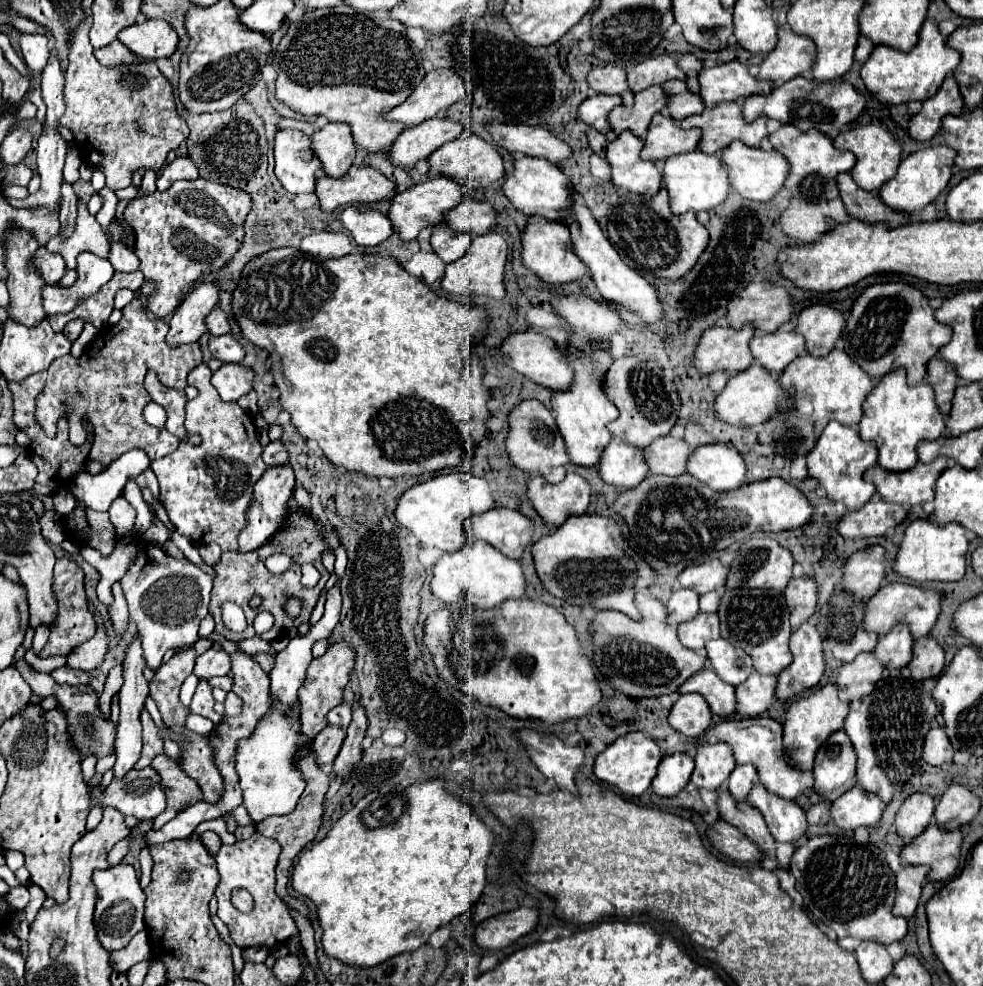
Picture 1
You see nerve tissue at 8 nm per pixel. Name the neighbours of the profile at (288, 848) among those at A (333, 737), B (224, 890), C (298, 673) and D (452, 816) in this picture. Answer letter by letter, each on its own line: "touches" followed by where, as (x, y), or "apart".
A: touches (316, 759)
B: touches (276, 867)
C: touches (300, 795)
D: touches (296, 859)

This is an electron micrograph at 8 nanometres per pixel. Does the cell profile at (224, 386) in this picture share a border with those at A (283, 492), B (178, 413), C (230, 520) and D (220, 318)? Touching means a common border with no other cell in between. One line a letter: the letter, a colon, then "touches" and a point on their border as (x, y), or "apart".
A: apart
B: apart
C: touches (218, 392)
D: apart

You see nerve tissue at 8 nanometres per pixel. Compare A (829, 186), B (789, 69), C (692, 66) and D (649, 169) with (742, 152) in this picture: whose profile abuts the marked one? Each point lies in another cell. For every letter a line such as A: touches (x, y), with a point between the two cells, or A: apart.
A: touches (786, 160)
B: apart
C: apart
D: apart

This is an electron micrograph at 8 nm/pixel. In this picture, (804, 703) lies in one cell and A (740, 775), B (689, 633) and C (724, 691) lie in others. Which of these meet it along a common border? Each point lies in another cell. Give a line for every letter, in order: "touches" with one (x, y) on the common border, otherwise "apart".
A: apart
B: apart
C: apart

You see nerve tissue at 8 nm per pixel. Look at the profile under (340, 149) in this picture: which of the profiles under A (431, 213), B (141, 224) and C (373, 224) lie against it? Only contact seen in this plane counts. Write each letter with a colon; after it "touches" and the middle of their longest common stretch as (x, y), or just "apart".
A: apart
B: apart
C: apart

